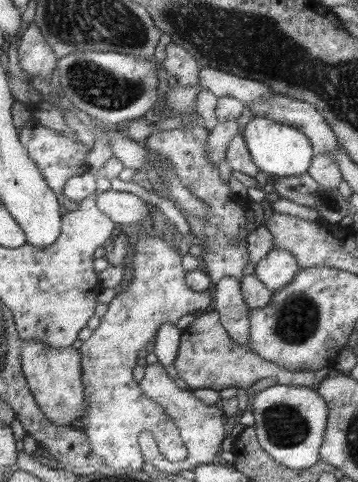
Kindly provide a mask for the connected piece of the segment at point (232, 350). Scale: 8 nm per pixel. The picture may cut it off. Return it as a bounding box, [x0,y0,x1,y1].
[174,310,331,391]

